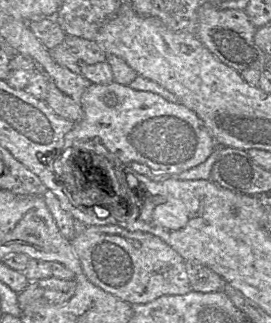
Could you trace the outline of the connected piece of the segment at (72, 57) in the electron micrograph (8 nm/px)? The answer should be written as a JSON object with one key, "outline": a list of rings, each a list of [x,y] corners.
{"outline":[[[66,36],[65,40],[50,50],[52,58],[71,72],[80,74],[83,66],[107,60],[107,53],[94,41]]]}

